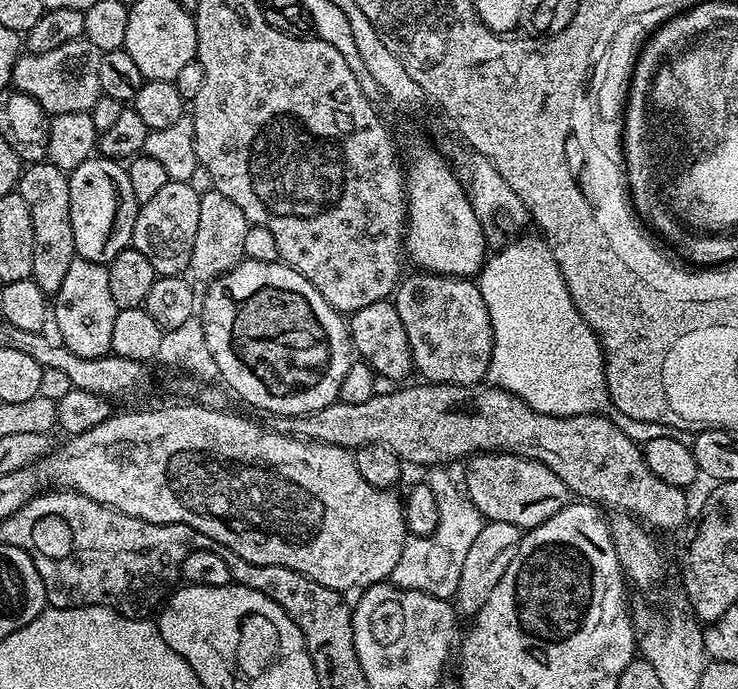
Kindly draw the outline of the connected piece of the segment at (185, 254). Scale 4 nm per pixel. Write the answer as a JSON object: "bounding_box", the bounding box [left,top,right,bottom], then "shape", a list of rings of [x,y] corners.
{"bounding_box":[131,179,200,276],"shape":[[[168,179],[154,198],[141,203],[136,209],[131,247],[146,254],[146,259],[150,262],[150,266],[154,266],[157,276],[178,276],[189,271],[194,250],[194,234],[198,234],[198,206],[200,205],[200,192],[192,189],[192,186],[186,180]]]}

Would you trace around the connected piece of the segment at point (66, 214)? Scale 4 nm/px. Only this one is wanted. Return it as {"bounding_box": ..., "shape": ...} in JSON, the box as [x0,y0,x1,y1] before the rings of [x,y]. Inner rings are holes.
{"bounding_box":[18,162,76,289],"shape":[[[41,162],[23,169],[18,181],[18,191],[25,199],[30,210],[30,222],[33,223],[33,266],[31,279],[44,286],[52,284],[53,289],[62,286],[66,270],[76,256],[74,230],[70,226],[70,186],[69,173],[58,166]]]}

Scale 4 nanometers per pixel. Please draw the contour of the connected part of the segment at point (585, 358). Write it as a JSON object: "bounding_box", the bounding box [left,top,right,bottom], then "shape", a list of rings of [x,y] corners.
{"bounding_box":[478,238,608,416],"shape":[[[517,238],[511,244],[503,245],[499,250],[487,257],[483,268],[478,273],[480,293],[486,302],[486,310],[490,314],[490,326],[492,327],[492,357],[486,377],[487,383],[493,388],[506,390],[512,396],[517,396],[526,406],[533,408],[541,416],[581,416],[587,412],[599,413],[603,404],[606,404],[608,384],[604,380],[604,347],[600,344],[600,338],[582,318],[582,314],[574,306],[570,298],[570,290],[562,278],[562,270],[558,262],[554,262],[554,254],[549,250],[543,239],[528,240],[529,238]]]}

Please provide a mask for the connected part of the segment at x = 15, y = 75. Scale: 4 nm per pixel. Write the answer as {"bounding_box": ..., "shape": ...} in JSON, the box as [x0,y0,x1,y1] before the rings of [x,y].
{"bounding_box":[11,38,102,116],"shape":[[[87,38],[59,44],[54,50],[20,54],[12,70],[11,87],[34,100],[42,110],[57,116],[71,112],[91,112],[102,95],[98,86],[98,62],[101,51]]]}

